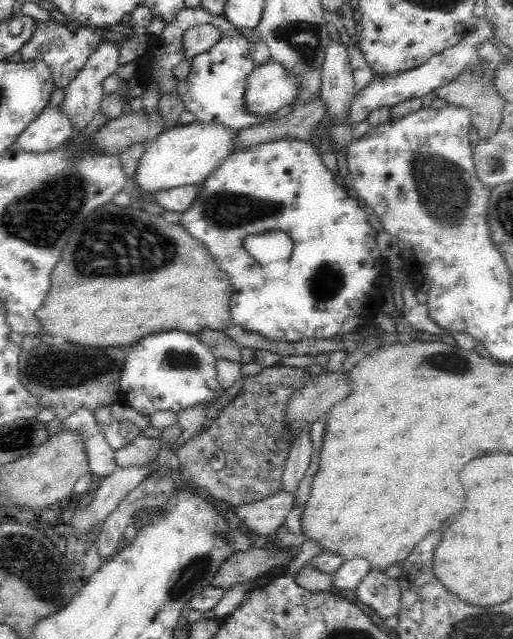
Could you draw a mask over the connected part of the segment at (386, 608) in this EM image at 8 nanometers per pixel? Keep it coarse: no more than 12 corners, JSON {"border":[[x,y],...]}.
{"border":[[373,568],[352,593],[378,618],[403,607],[398,578]]}

